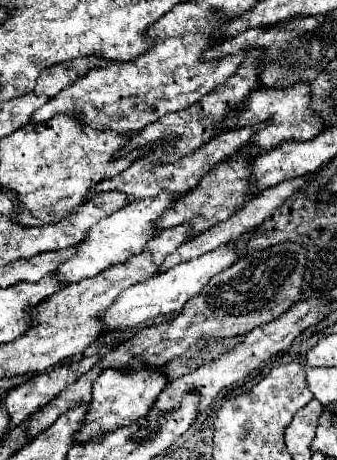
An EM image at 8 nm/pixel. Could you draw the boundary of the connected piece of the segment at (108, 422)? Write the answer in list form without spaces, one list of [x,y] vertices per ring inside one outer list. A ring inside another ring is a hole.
[[[140,363],[126,373],[118,369],[102,371],[100,377],[92,383],[92,401],[88,405],[82,427],[74,433],[74,443],[88,443],[90,439],[98,439],[98,435],[106,435],[106,431],[114,431],[114,427],[126,427],[126,423],[136,423],[138,419],[144,419],[166,383],[168,381],[160,371]]]

